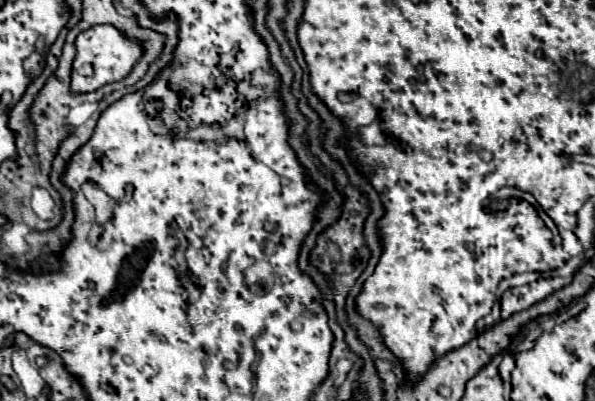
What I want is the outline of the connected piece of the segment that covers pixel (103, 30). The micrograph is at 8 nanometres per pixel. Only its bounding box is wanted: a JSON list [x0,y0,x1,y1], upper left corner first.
[71,25,143,93]

